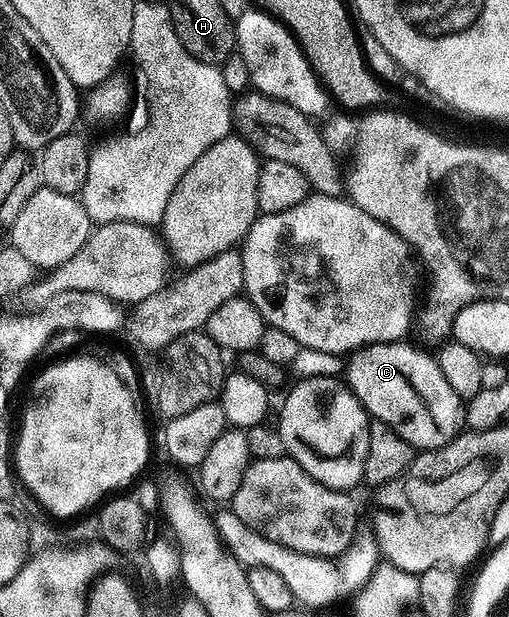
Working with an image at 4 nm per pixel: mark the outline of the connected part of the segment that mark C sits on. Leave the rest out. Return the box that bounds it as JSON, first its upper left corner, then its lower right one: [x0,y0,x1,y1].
[346,340,461,450]

